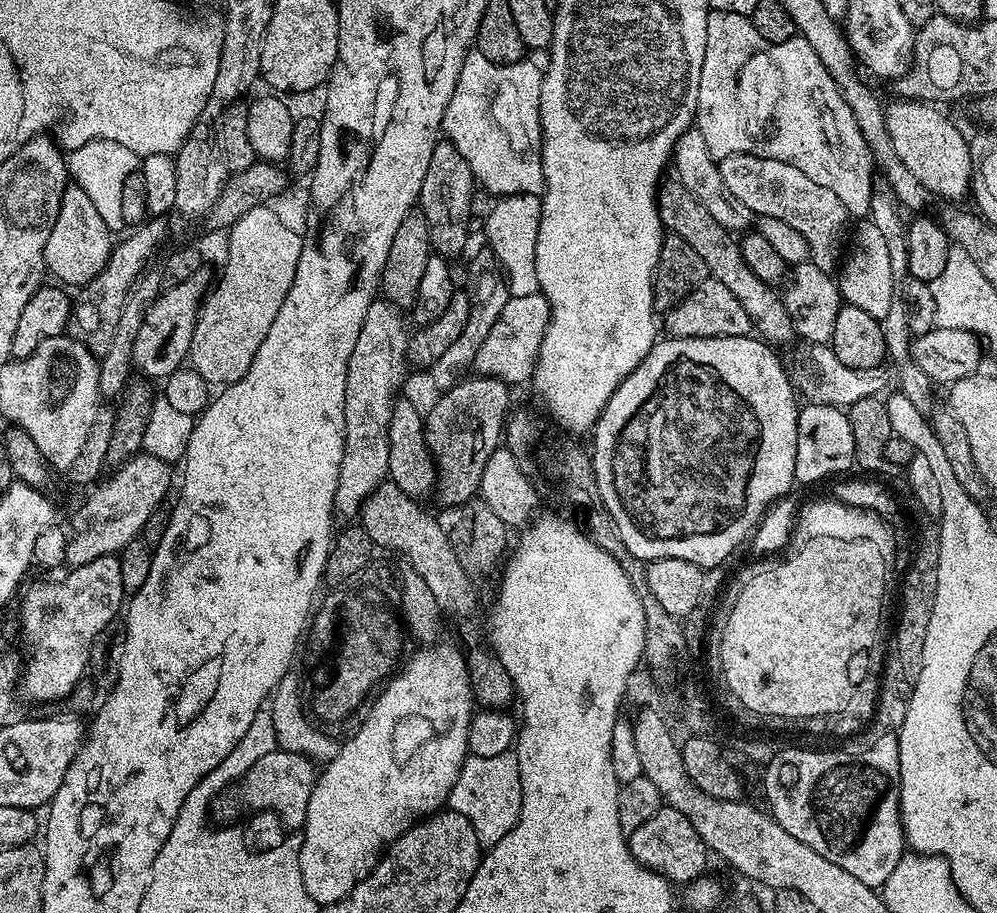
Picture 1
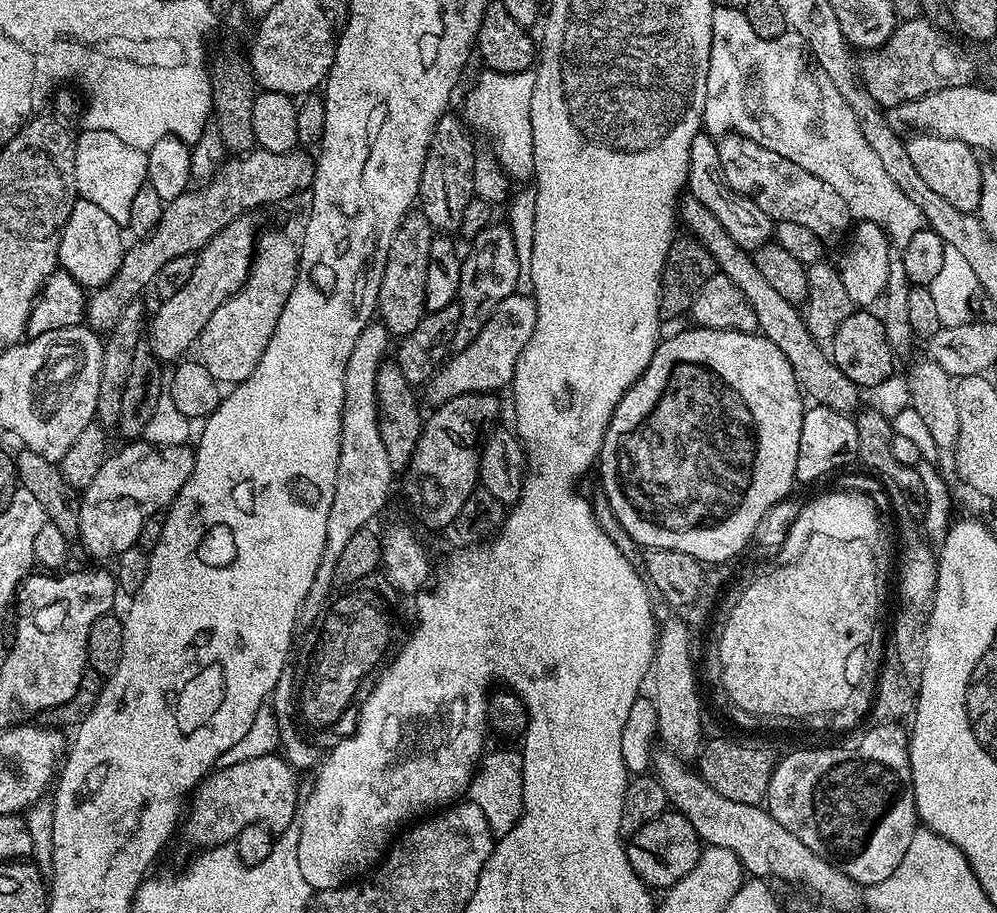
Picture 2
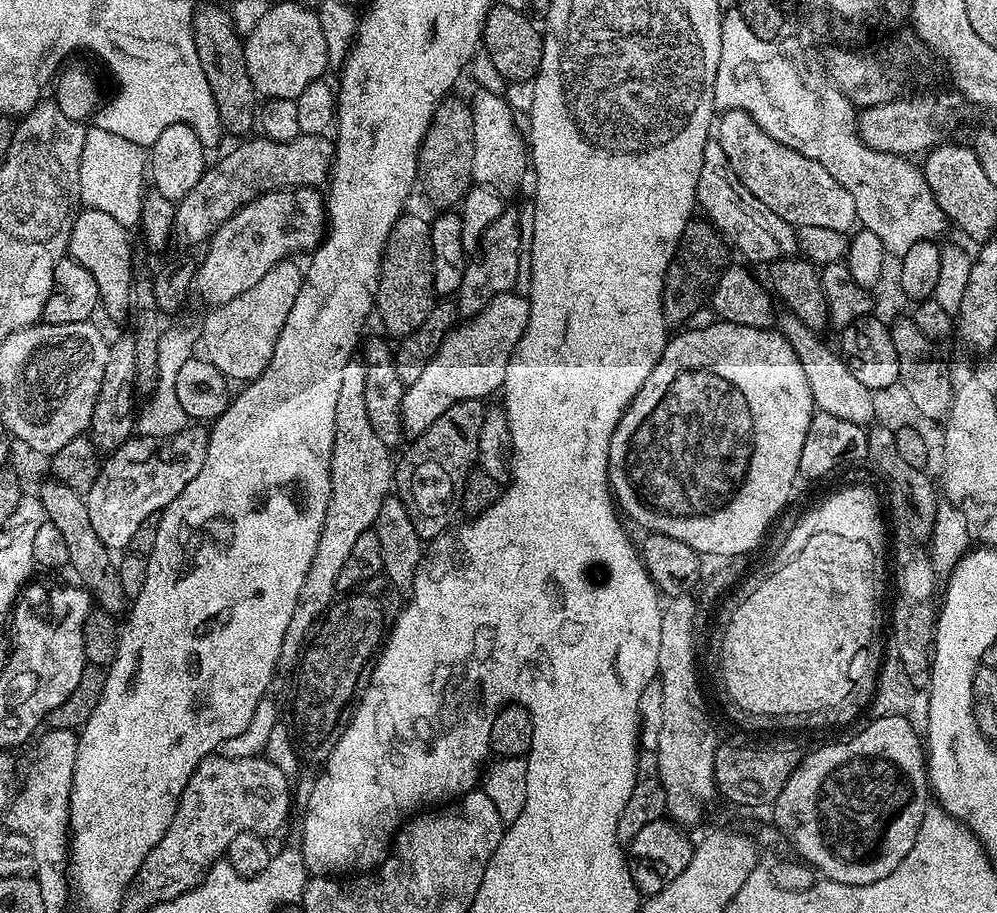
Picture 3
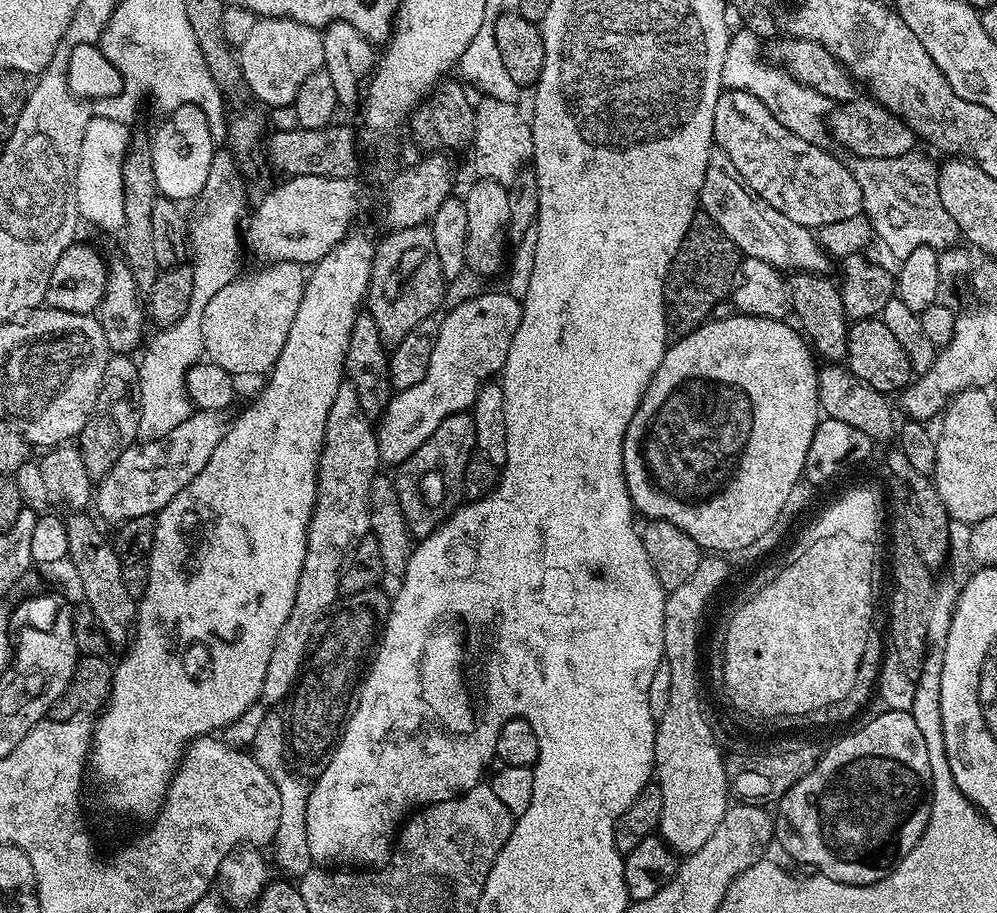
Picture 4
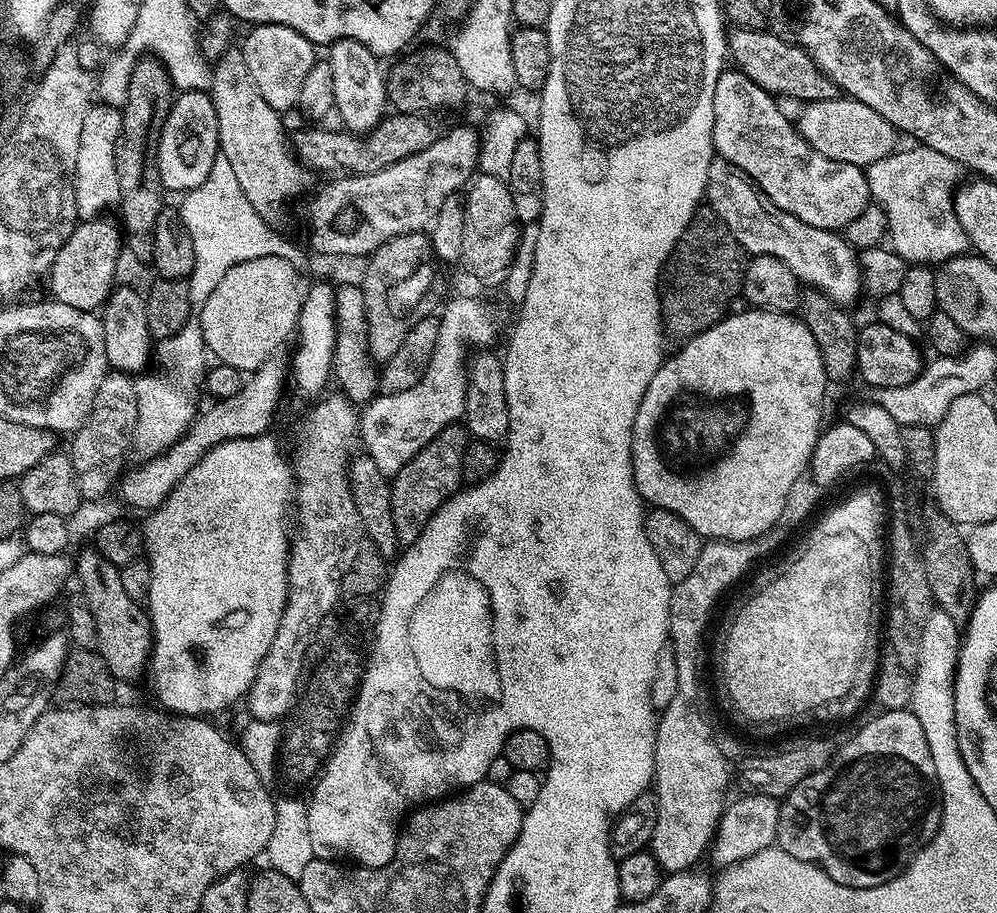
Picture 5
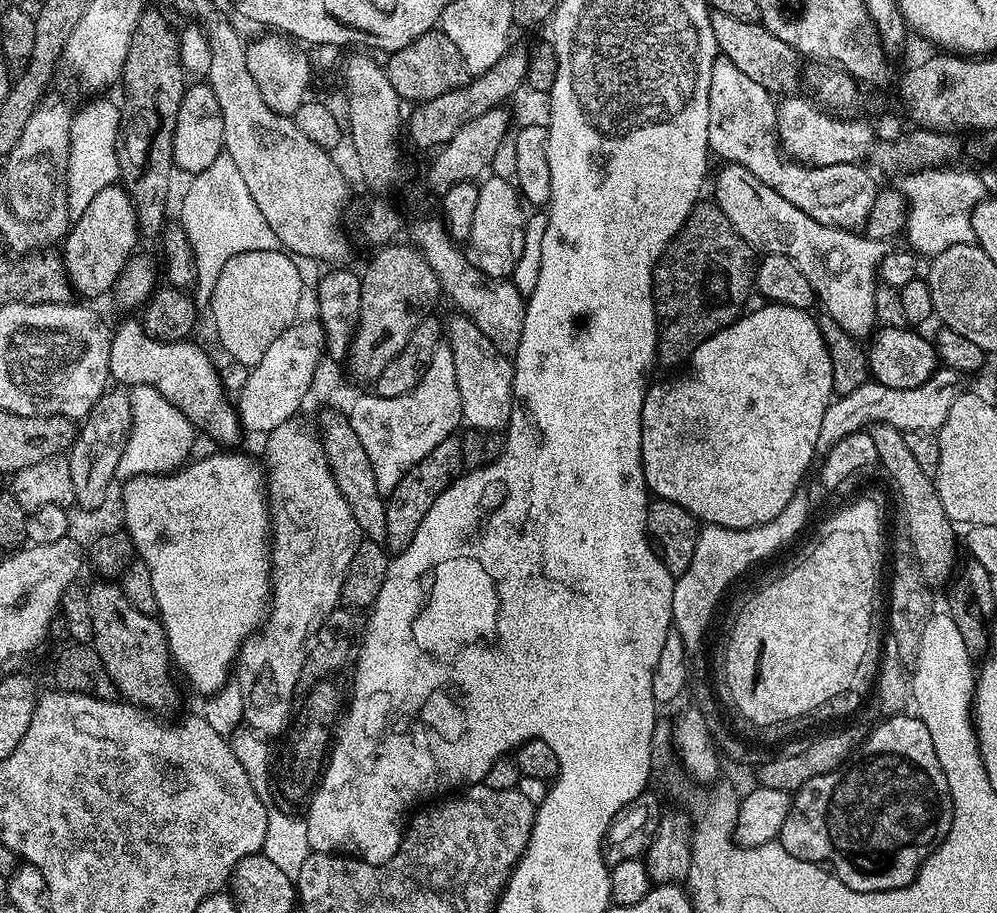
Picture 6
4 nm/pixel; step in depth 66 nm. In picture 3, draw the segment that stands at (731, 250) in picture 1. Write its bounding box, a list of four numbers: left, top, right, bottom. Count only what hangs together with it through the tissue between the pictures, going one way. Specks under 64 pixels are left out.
[778,314,875,426]

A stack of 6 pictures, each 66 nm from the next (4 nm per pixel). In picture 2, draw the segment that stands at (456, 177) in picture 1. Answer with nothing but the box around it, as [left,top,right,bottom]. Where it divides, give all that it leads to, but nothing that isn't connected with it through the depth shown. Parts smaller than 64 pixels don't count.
[417,113,476,234]

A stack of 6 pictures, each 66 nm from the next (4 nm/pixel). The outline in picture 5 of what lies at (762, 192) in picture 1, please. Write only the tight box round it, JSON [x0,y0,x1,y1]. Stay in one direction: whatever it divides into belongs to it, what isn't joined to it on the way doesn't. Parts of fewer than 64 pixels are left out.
[712,70,870,230]

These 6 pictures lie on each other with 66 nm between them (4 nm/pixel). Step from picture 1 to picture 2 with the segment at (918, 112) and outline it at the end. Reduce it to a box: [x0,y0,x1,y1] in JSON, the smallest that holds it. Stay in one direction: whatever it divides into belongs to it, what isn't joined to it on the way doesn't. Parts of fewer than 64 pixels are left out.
[906,134,981,213]

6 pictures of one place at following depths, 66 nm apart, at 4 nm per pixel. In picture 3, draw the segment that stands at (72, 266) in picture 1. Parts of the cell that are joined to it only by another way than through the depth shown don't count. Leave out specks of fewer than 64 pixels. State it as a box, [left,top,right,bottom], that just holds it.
[69,207,136,322]

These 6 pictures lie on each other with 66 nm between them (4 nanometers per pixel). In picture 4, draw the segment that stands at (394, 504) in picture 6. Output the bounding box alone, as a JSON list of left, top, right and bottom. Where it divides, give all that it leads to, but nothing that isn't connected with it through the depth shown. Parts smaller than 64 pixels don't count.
[394,411,476,541]

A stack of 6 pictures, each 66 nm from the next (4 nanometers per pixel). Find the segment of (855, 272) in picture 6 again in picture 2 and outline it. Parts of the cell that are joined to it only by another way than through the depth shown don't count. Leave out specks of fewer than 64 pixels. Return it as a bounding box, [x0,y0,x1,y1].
[687,130,774,250]

